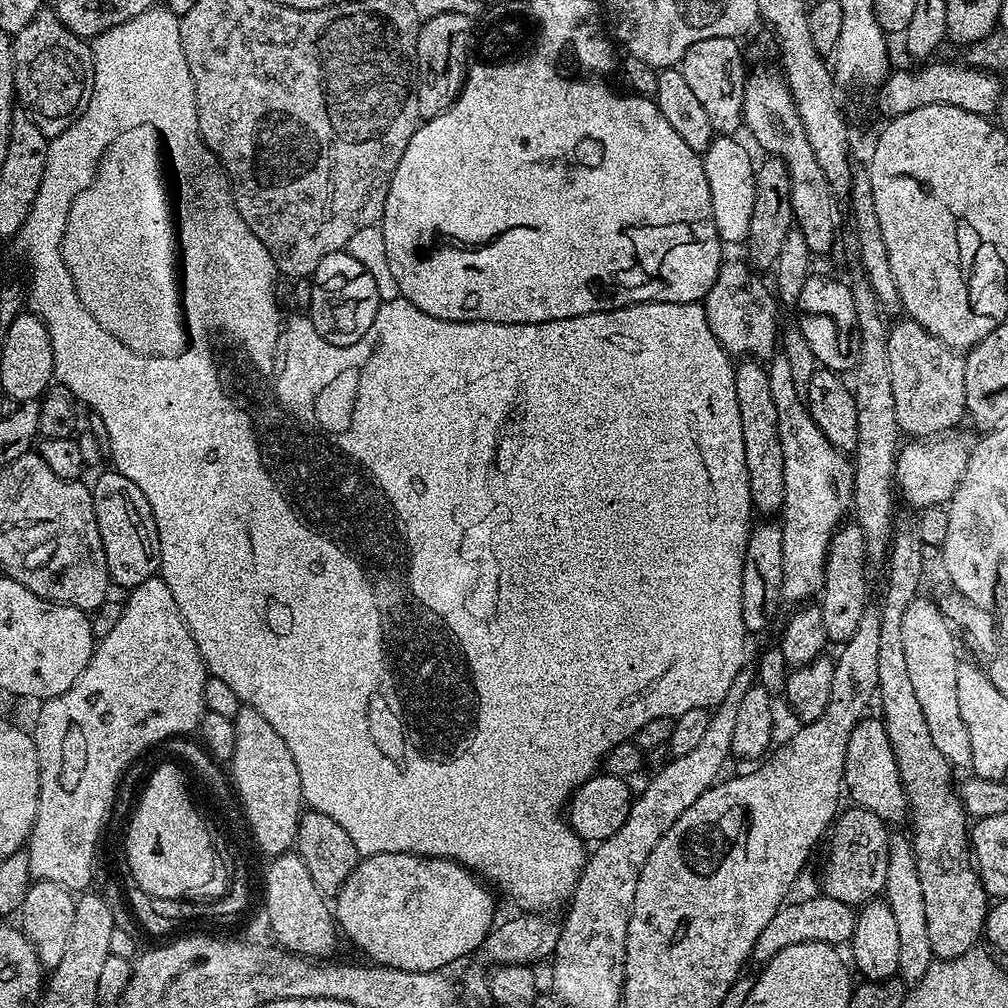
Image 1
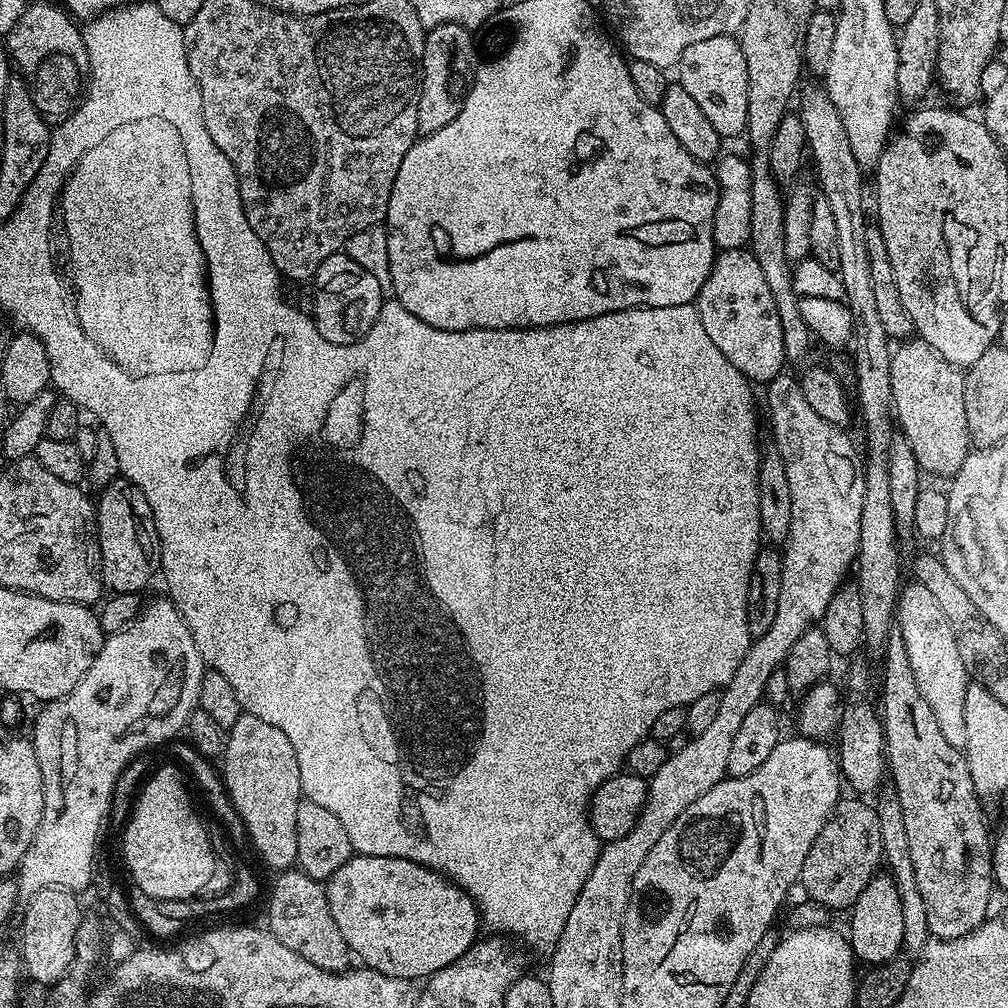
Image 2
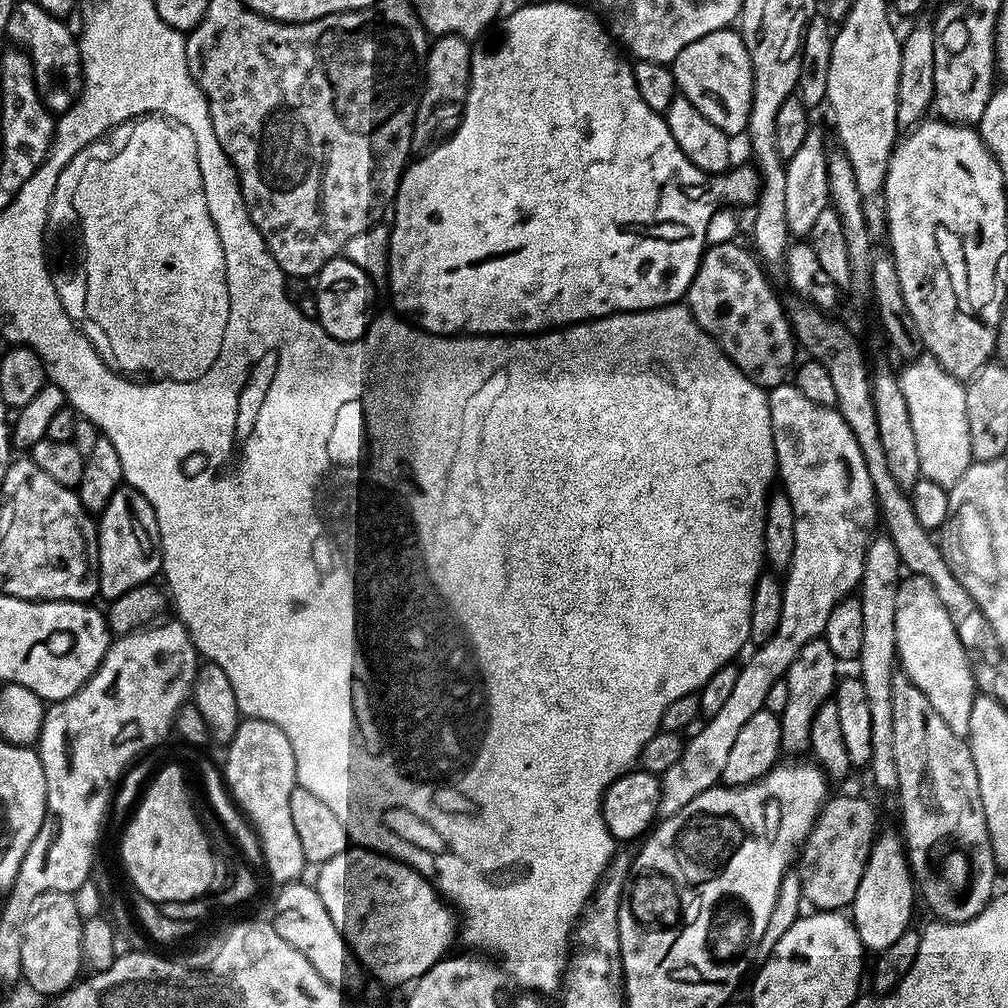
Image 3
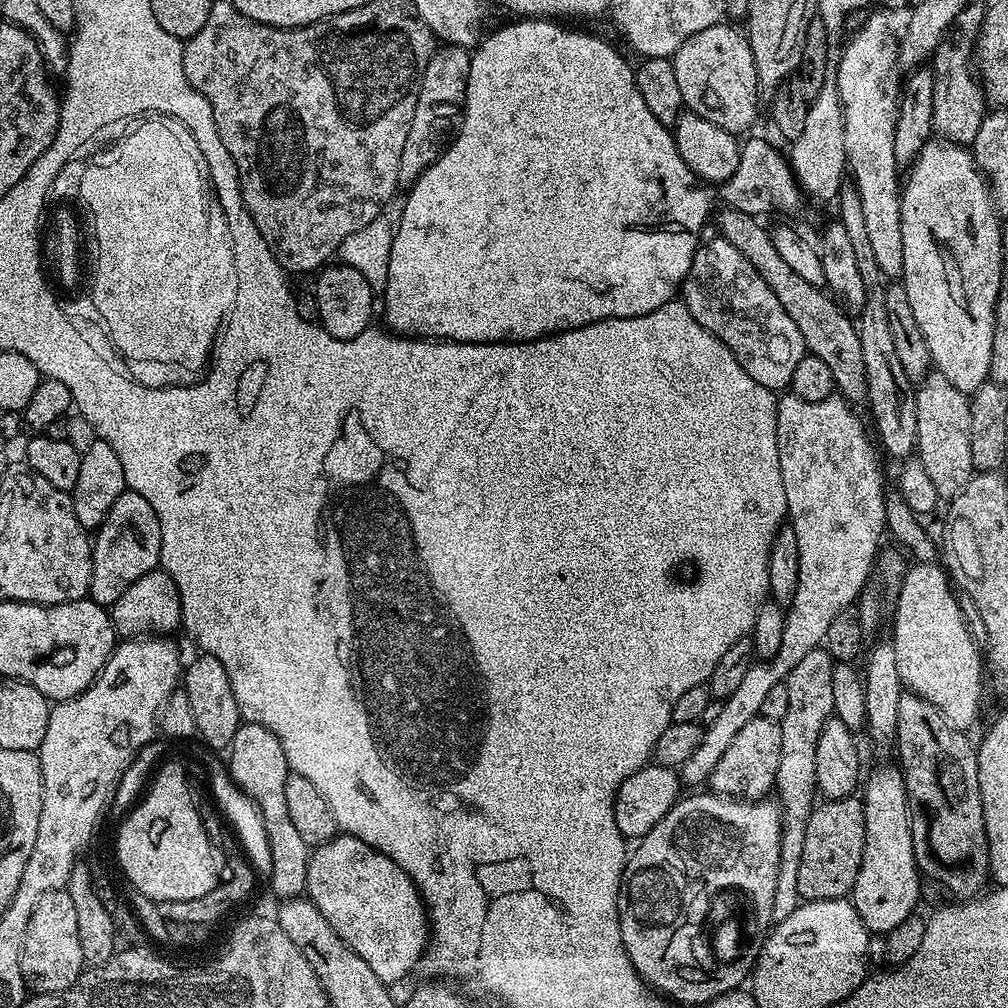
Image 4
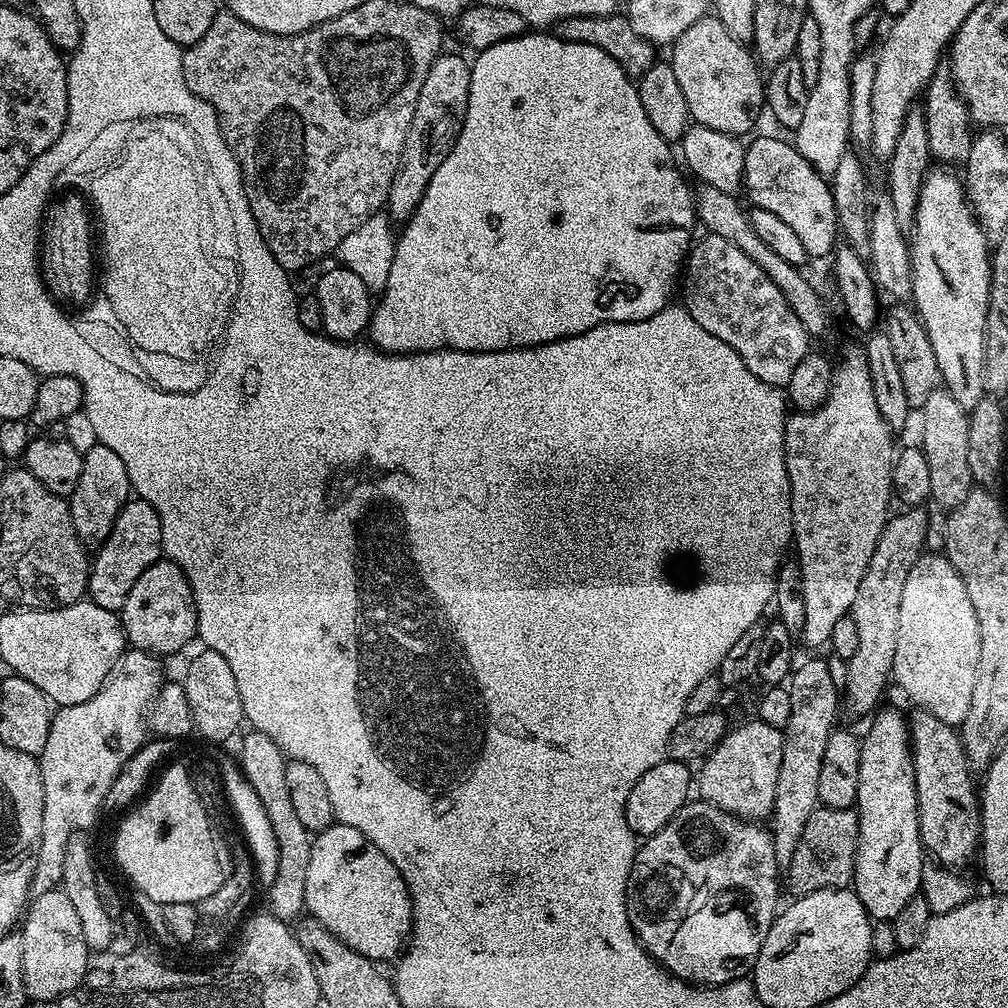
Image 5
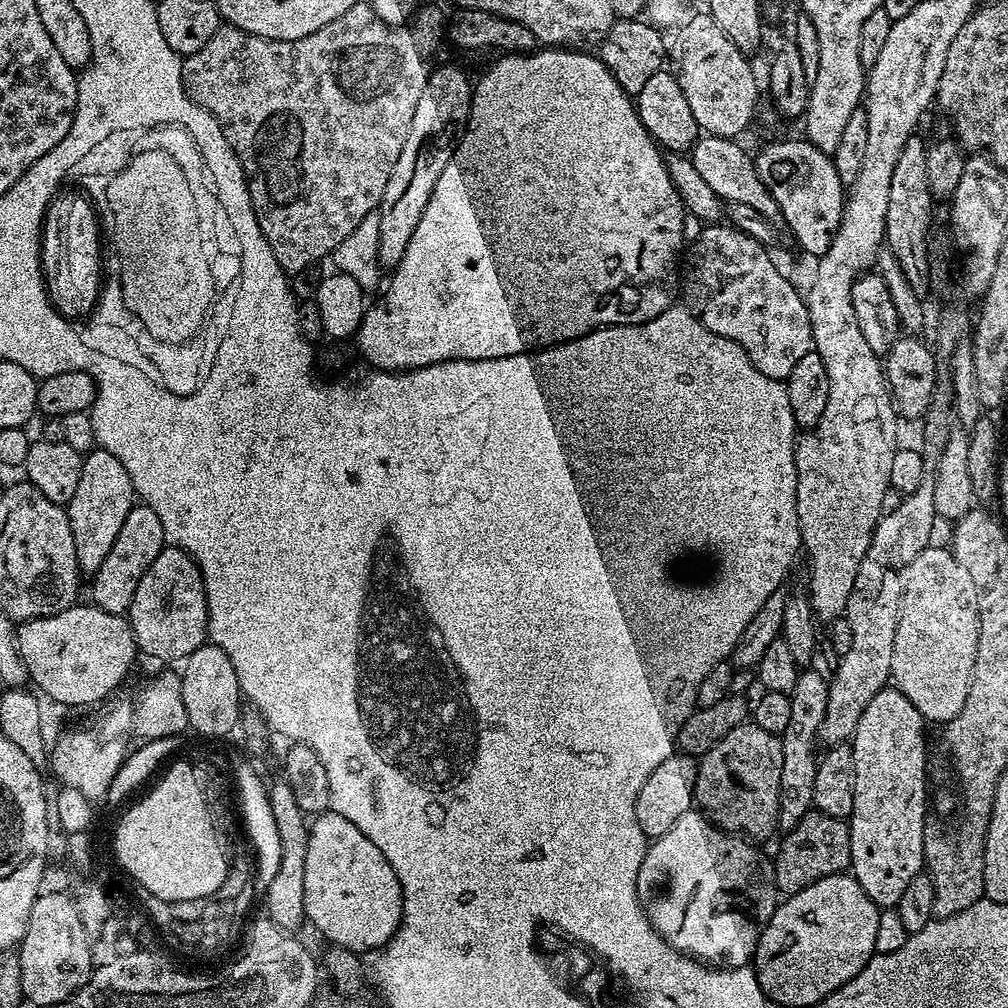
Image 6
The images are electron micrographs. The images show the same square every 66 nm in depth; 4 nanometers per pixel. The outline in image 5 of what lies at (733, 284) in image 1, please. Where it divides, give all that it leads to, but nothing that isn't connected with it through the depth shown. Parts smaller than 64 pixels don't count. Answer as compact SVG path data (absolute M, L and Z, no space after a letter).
M709 235L705 240L697 240L688 249L687 257L682 265L682 288L684 284L683 307L702 326L702 330L710 330L714 338L722 338L726 346L730 346L746 362L746 370L754 374L762 382L773 386L787 386L790 374L794 374L794 366L802 362L802 358L810 350L810 337L799 321L791 306L787 304L782 290L767 276L766 271L746 254L725 238Z

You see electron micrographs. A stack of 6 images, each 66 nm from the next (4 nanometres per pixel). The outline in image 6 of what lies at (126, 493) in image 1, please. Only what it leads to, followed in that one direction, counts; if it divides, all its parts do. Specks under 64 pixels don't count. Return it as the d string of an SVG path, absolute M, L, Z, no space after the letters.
M132 506L125 516L125 521L122 522L110 552L91 577L91 580L93 579L91 603L101 608L103 612L124 616L128 607L132 605L134 590L138 590L138 582L142 582L142 574L150 570L150 562L154 562L154 558L165 546L166 533L161 517L159 515L156 517L148 508Z

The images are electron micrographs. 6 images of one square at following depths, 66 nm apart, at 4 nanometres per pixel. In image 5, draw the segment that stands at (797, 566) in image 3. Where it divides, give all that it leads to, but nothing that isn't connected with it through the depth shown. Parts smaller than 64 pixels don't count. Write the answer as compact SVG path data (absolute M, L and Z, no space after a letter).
M858 346L852 348L844 356L844 361L838 364L832 377L832 389L826 398L826 402L821 408L816 408L812 412L793 411L784 422L784 457L786 458L786 474L790 478L790 490L792 491L792 538L794 541L794 552L798 557L800 566L800 585L802 586L802 598L805 602L806 618L799 635L812 648L820 648L829 643L834 626L843 616L849 615L852 610L852 603L858 594L859 582L866 574L867 563L870 562L874 548L878 544L879 536L883 532L884 524L890 517L888 503L894 500L892 487L892 465L894 461L894 449L892 450L893 429L883 420L879 413L878 403L875 402L874 386L871 382L870 370L867 366L865 349Z

